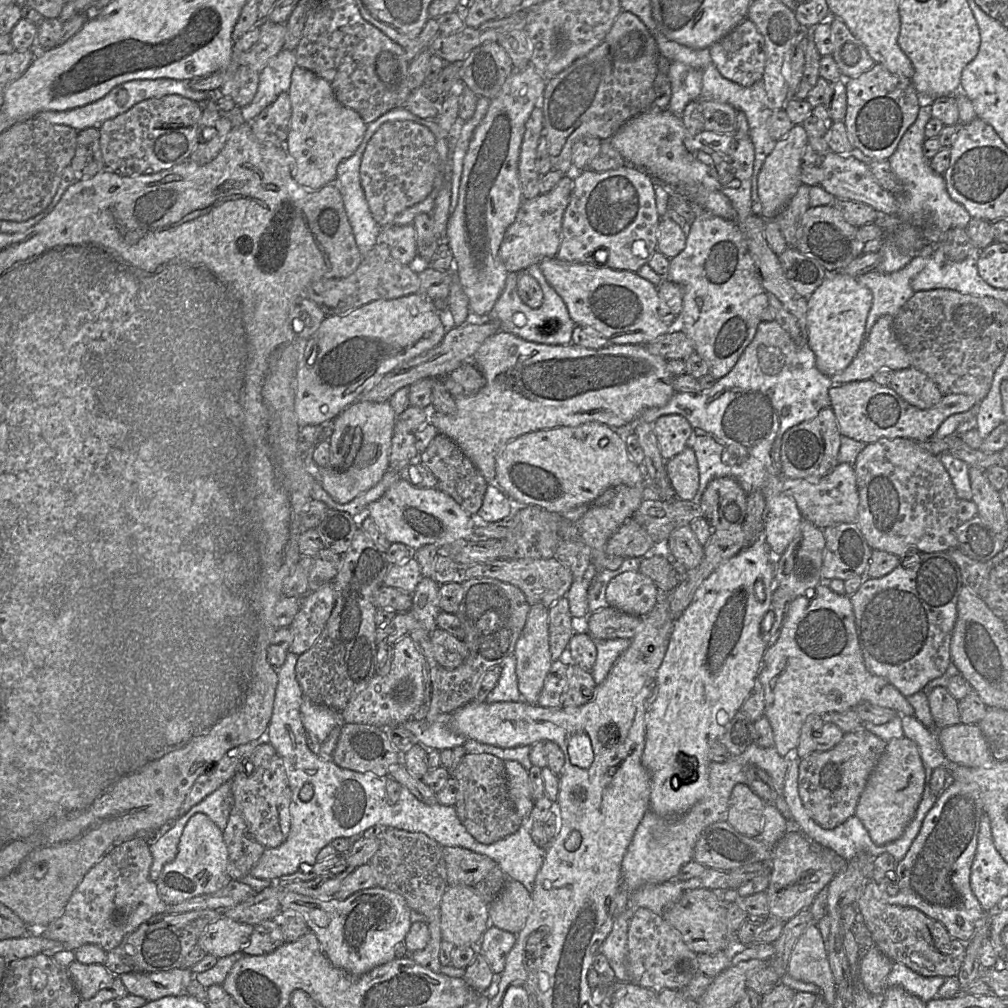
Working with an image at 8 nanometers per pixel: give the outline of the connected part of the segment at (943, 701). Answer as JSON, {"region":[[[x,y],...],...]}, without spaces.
{"region":[[[936,687],[928,694],[934,727],[936,729],[961,723],[958,702],[947,687]]]}

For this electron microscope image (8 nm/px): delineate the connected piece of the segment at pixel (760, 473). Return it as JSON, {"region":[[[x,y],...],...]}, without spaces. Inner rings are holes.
{"region":[[[762,320],[735,366],[711,389],[697,393],[675,393],[663,407],[646,409],[629,424],[615,430],[618,433],[632,433],[638,422],[653,424],[663,415],[682,415],[692,427],[687,447],[694,450],[699,470],[699,487],[693,500],[699,501],[709,482],[722,477],[735,479],[748,495],[754,491],[761,492],[762,488],[768,486],[769,479],[778,479],[782,475],[780,448],[784,433],[815,418],[823,408],[830,407],[829,389],[833,385],[831,377],[818,370],[815,354],[807,343],[793,340],[777,320]],[[783,408],[788,408],[788,415],[781,414]]]}

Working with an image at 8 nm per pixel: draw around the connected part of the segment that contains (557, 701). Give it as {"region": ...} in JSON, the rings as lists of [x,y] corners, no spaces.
{"region":[[[564,659],[553,661],[546,676],[537,705],[548,708],[559,708],[569,679],[571,662]]]}

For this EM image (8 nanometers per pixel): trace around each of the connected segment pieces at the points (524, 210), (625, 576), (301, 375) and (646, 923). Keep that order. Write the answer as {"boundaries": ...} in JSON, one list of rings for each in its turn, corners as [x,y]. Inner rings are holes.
{"boundaries":[[[[564,175],[557,185],[545,194],[522,202],[514,222],[507,228],[499,249],[506,270],[525,272],[533,264],[556,256],[561,243],[562,220],[570,200],[574,180]]],[[[625,571],[610,580],[605,598],[609,606],[641,617],[650,612],[661,594],[657,585],[639,571]]],[[[421,293],[393,299],[379,299],[343,315],[328,315],[307,342],[297,372],[295,410],[300,427],[329,425],[359,395],[368,391],[388,372],[414,357],[432,349],[451,327],[441,320],[433,302]]],[[[637,908],[630,920],[625,967],[629,982],[652,990],[681,991],[694,977],[698,954],[691,951],[680,934],[662,916],[647,908]]]]}

